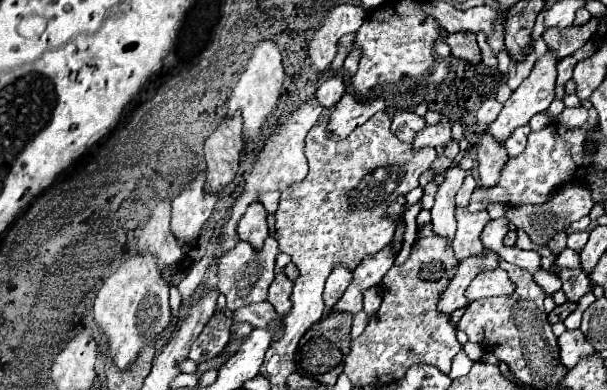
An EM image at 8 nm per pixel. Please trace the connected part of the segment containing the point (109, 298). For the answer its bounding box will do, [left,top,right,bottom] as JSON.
[93,251,171,369]

